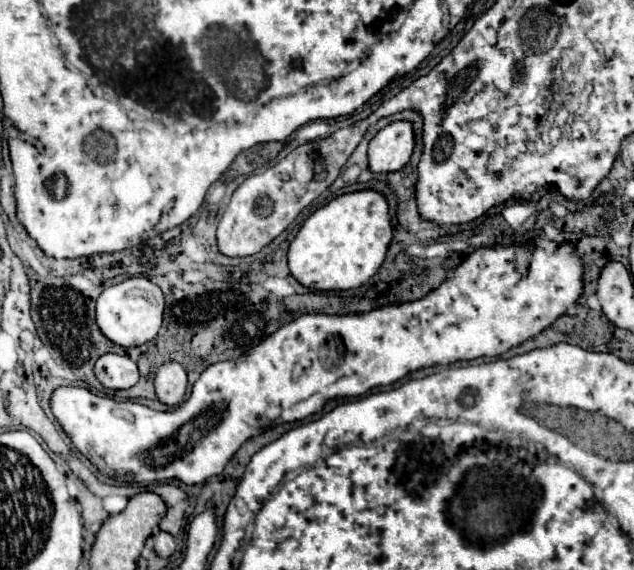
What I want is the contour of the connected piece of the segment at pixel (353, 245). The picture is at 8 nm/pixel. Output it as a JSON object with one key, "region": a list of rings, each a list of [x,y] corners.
{"region":[[[345,193],[317,209],[303,223],[287,251],[289,271],[311,291],[349,291],[361,287],[379,271],[391,237],[389,207],[381,193]]]}

